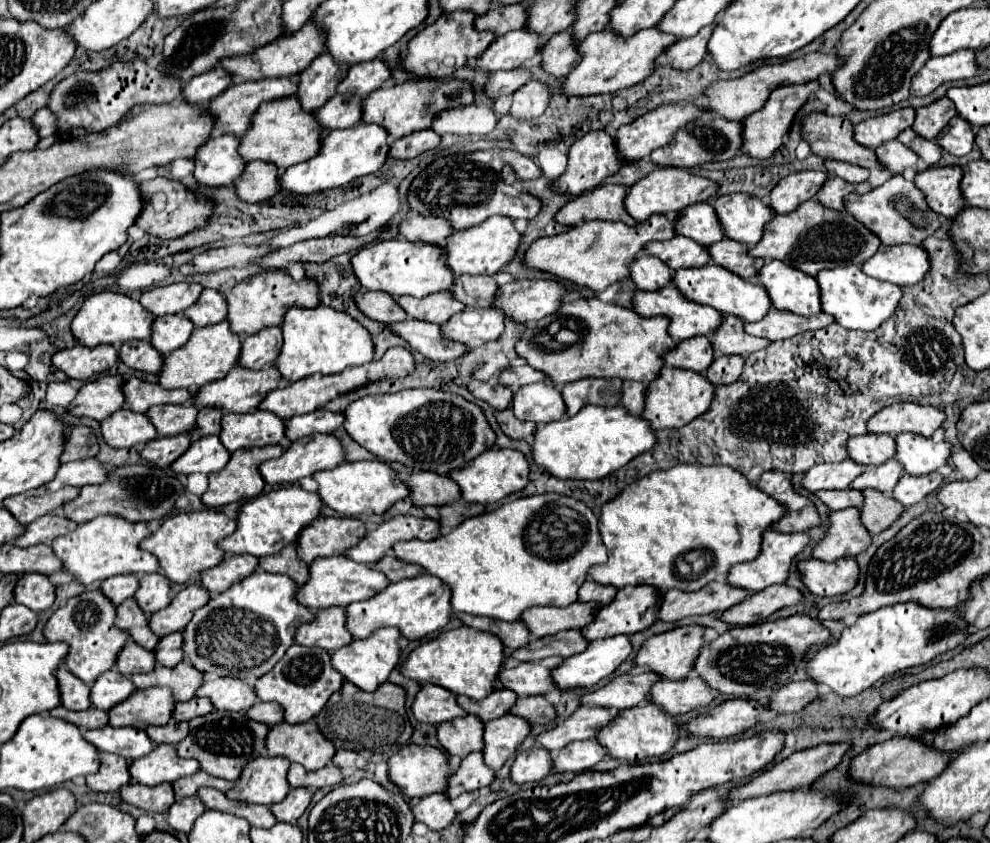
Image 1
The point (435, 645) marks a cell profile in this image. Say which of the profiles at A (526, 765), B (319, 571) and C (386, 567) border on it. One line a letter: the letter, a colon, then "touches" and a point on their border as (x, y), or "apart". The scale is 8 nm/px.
A: apart
B: apart
C: apart

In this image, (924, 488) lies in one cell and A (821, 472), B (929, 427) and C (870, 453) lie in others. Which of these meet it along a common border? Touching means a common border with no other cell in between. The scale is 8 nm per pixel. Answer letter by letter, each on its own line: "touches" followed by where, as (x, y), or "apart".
A: apart
B: apart
C: apart

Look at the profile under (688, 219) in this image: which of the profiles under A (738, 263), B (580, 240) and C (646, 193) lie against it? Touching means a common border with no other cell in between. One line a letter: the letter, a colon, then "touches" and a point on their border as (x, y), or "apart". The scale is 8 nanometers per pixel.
A: touches (714, 242)
B: touches (673, 226)
C: touches (689, 205)

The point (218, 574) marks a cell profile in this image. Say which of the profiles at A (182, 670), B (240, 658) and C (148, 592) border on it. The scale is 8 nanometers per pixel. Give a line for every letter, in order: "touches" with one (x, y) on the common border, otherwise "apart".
A: apart
B: touches (234, 582)
C: apart

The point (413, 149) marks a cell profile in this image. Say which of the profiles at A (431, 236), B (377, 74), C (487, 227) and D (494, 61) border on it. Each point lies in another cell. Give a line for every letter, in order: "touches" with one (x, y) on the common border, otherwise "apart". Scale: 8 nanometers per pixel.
A: apart
B: apart
C: apart
D: apart

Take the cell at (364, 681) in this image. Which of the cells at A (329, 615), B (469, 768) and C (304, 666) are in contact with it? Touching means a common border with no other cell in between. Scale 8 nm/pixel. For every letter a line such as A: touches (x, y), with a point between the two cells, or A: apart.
A: touches (341, 646)
B: apart
C: touches (334, 667)

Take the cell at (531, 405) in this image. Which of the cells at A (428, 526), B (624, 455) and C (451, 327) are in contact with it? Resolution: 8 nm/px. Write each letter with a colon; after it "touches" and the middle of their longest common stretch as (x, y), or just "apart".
A: apart
B: touches (550, 421)
C: apart

